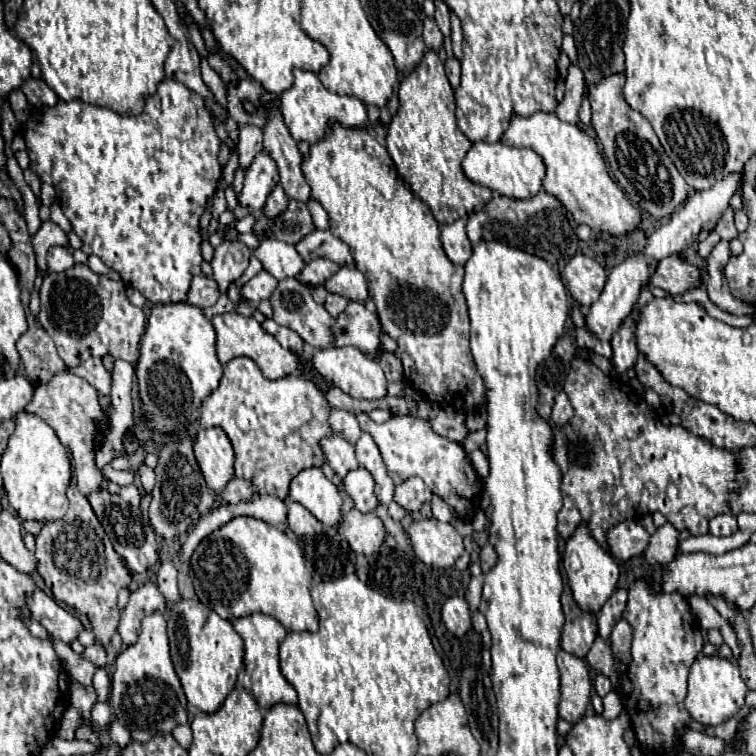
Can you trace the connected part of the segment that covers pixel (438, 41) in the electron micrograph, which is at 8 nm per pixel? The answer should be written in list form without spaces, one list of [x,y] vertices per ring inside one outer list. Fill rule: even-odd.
[[[427,16],[427,20],[423,20],[423,40],[427,44],[427,48],[437,50],[443,44],[443,34],[439,30],[439,26],[435,24],[433,18]]]

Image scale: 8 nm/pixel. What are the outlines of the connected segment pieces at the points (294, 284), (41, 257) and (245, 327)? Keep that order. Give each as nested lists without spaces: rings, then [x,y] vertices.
[[[287,278],[287,280],[281,280],[279,286],[275,288],[273,296],[269,298],[271,306],[273,306],[273,320],[281,326],[287,326],[291,328],[293,332],[297,332],[307,344],[311,344],[313,348],[317,350],[323,350],[323,348],[329,348],[333,344],[333,332],[331,332],[331,324],[335,324],[335,318],[319,304],[313,302],[311,298],[311,292],[297,282],[297,278]]]
[[[43,222],[39,232],[33,236],[33,248],[37,254],[37,270],[41,276],[47,274],[47,250],[52,246],[69,246],[67,234],[55,222]]]
[[[229,312],[223,316],[215,316],[211,322],[217,332],[217,358],[221,364],[227,364],[229,360],[233,360],[237,356],[247,356],[261,368],[261,372],[267,380],[281,380],[289,374],[299,372],[301,358],[295,352],[291,352],[289,348],[283,348],[271,334],[267,334],[261,328],[261,324],[255,318],[245,318],[237,312]]]

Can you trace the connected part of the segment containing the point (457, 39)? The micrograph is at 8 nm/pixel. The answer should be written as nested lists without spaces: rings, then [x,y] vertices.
[[[450,11],[450,20],[451,20],[451,41],[453,47],[454,56],[461,60],[463,56],[462,52],[462,40],[463,40],[463,33],[462,33],[462,26],[458,17]]]

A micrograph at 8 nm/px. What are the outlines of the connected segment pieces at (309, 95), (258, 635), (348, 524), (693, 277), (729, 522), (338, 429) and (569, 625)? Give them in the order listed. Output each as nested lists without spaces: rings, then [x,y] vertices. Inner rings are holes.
[[[295,68],[293,76],[295,76],[295,82],[287,92],[281,94],[281,102],[283,102],[283,120],[285,120],[291,136],[297,142],[305,140],[309,144],[317,144],[319,140],[323,140],[323,136],[327,136],[327,128],[333,122],[343,124],[343,128],[367,128],[369,126],[367,106],[359,98],[339,96],[335,92],[329,92],[321,84],[321,80],[315,72]]]
[[[249,614],[243,618],[233,620],[235,632],[243,638],[245,642],[245,669],[238,674],[237,684],[249,690],[261,708],[271,708],[275,704],[295,704],[297,702],[297,692],[287,680],[283,678],[279,670],[279,644],[287,636],[287,630],[267,614]]]
[[[353,508],[343,516],[341,526],[349,546],[363,556],[371,556],[379,552],[379,546],[387,536],[383,522],[375,514],[363,514],[357,508]]]
[[[669,256],[657,264],[651,284],[663,288],[671,296],[685,294],[687,290],[703,288],[703,270],[689,260]]]
[[[719,514],[709,520],[709,534],[713,536],[729,536],[737,530],[737,520],[733,514]]]
[[[333,408],[331,410],[331,416],[329,416],[329,424],[333,428],[335,434],[343,436],[347,442],[355,444],[361,436],[361,428],[359,428],[359,422],[357,422],[357,416],[347,412],[347,410],[339,410],[339,408]]]
[[[567,588],[561,594],[561,604],[563,604],[563,612],[565,612],[561,648],[577,658],[585,658],[597,636],[597,620],[593,614],[579,610],[579,606],[573,602],[573,596]]]

